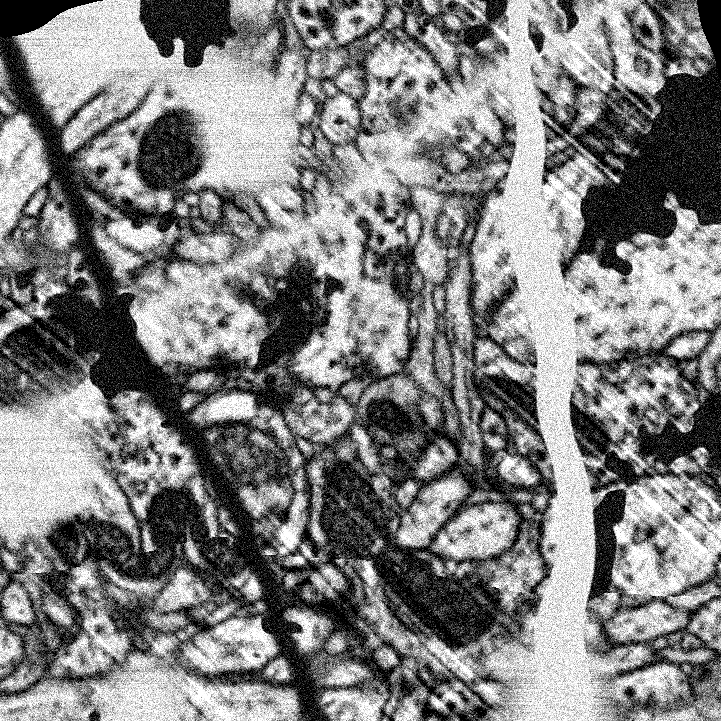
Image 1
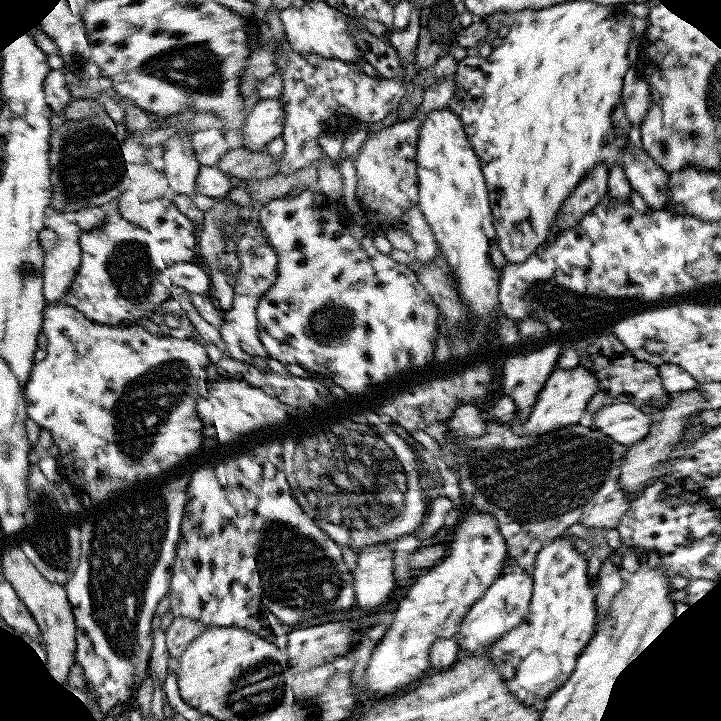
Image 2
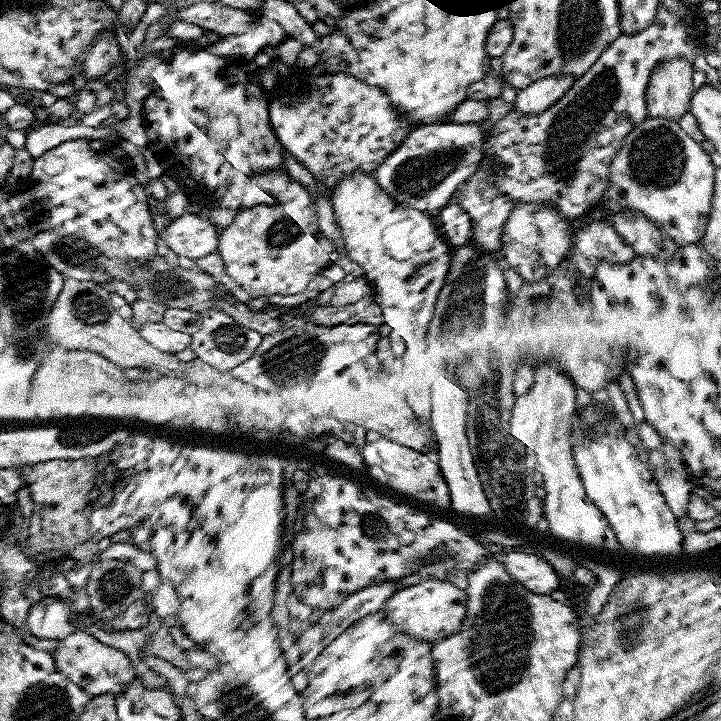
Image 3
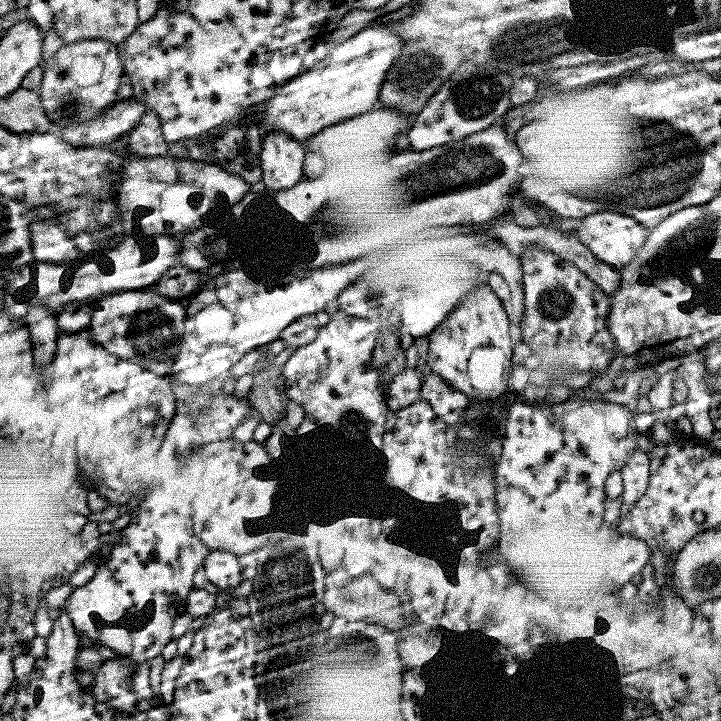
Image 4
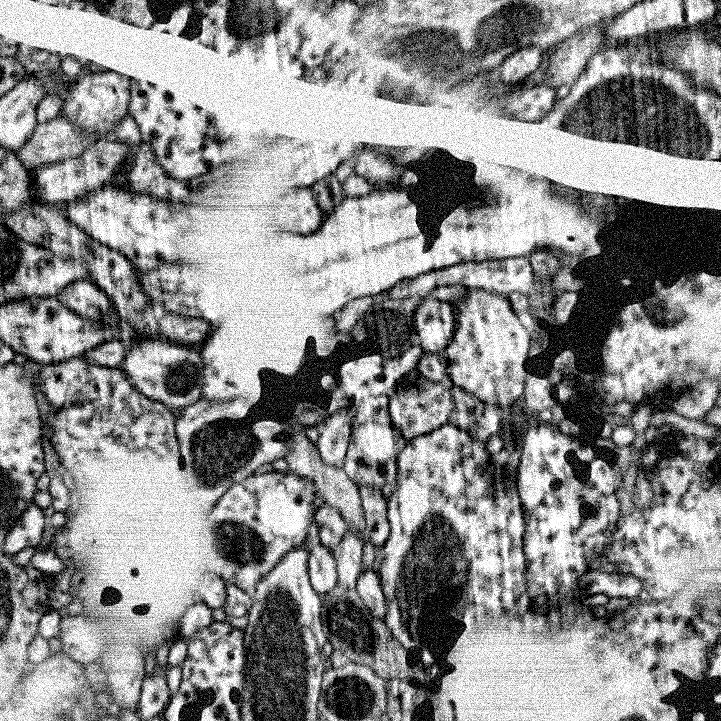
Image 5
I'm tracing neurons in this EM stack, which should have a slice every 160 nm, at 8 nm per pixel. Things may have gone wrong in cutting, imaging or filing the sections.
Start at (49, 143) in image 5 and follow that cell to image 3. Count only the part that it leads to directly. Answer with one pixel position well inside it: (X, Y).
(668, 96)

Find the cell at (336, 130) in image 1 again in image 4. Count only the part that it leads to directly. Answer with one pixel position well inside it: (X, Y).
(222, 570)

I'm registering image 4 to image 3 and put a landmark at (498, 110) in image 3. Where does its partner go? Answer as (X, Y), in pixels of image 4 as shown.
(53, 275)

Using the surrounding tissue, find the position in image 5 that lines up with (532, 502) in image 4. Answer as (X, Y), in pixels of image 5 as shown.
(545, 533)

